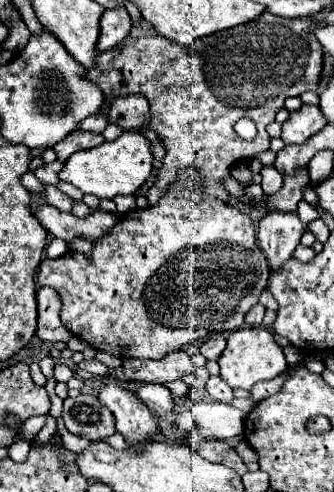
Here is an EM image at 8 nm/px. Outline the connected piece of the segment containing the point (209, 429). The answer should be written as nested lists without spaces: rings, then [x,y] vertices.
[[[203,401],[191,407],[195,427],[203,439],[229,439],[243,433],[245,415],[225,403]]]

